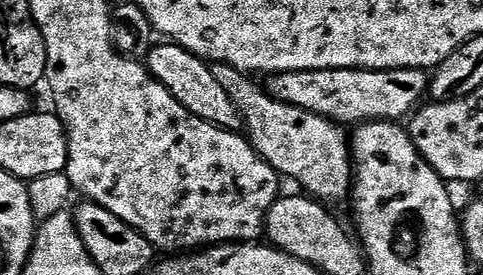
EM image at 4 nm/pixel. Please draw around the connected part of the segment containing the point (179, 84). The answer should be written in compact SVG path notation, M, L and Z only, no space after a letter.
M162 41L150 49L146 58L146 66L153 77L165 86L166 90L186 110L192 111L194 115L206 122L220 126L221 129L234 132L241 130L243 126L242 117L239 115L235 104L232 103L232 99L225 94L224 87L221 87L220 83L212 78L210 65L195 56L194 53L188 52L186 48L182 48L171 41Z

